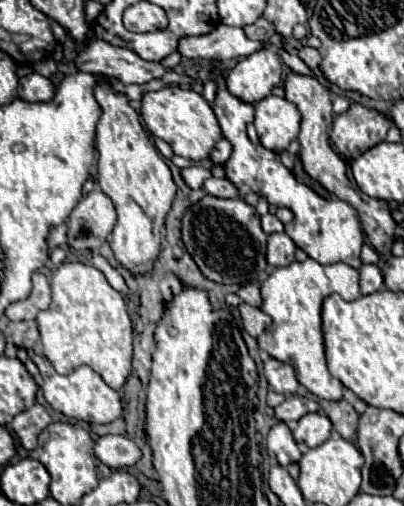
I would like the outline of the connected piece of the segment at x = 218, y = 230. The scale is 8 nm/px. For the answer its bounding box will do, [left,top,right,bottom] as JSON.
[183,196,267,284]

